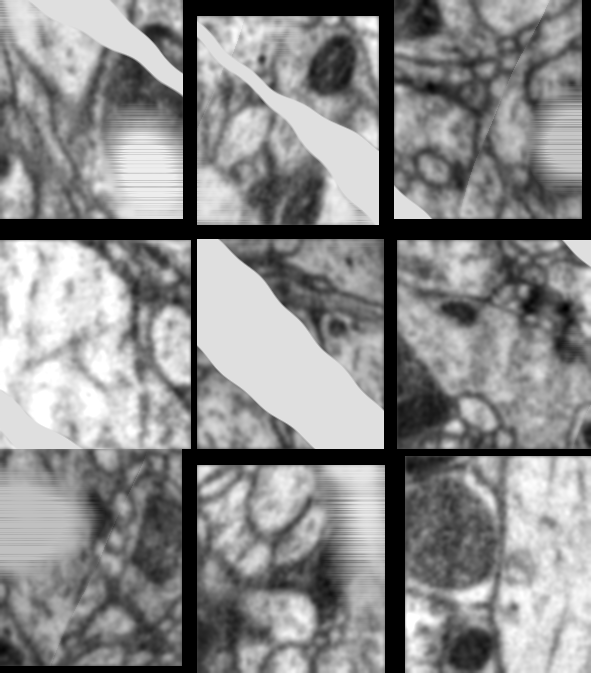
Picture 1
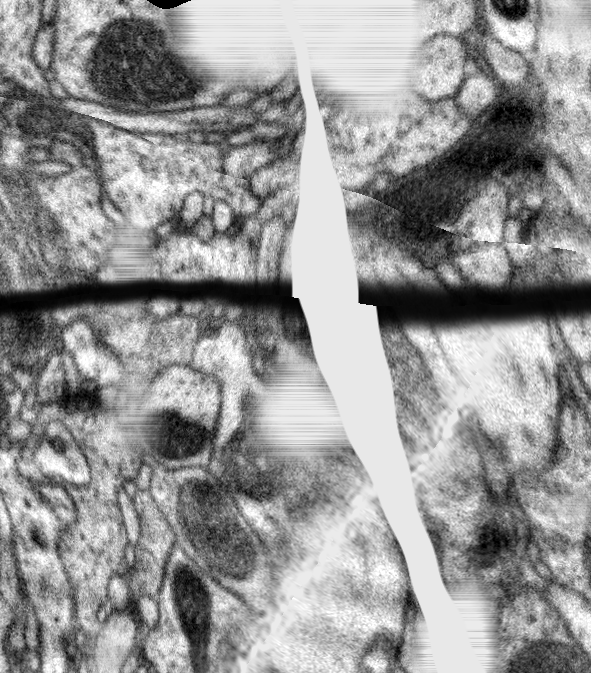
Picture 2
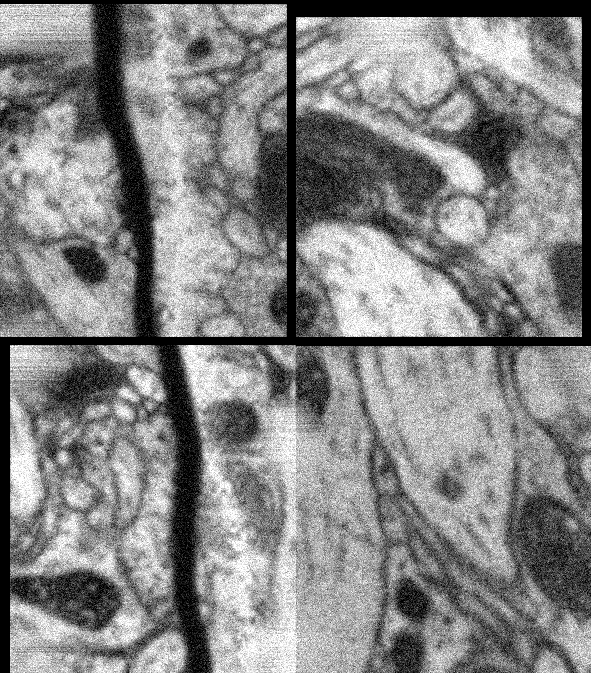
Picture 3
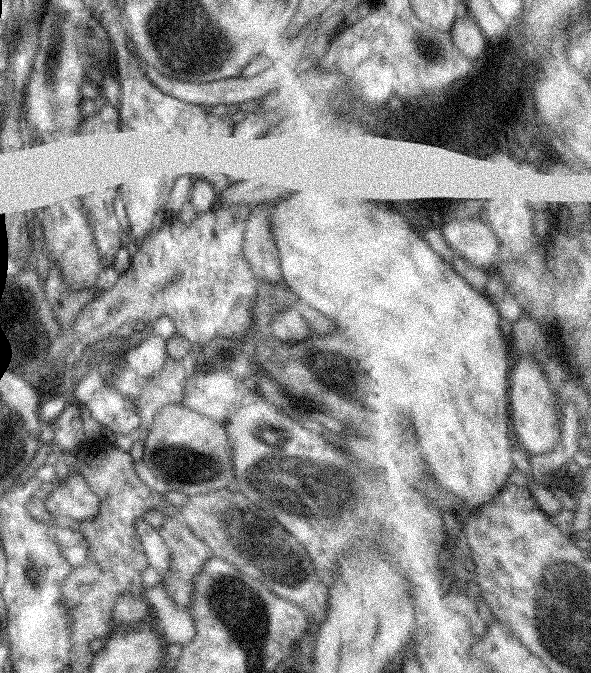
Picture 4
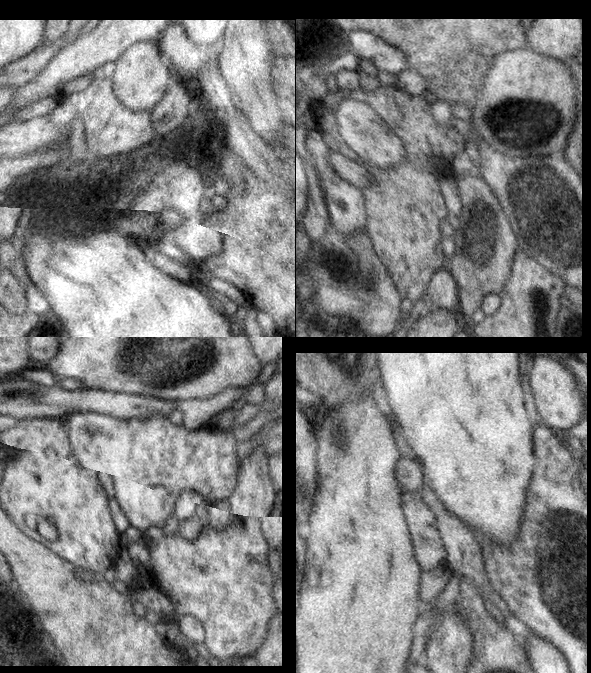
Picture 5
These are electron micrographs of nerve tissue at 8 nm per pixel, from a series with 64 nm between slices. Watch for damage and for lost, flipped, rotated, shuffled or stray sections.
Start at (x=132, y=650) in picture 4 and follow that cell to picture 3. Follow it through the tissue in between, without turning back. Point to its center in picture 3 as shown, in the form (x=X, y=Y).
(x=156, y=671)

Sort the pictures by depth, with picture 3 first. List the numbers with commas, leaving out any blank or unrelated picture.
3, 1, 5, 2, 4

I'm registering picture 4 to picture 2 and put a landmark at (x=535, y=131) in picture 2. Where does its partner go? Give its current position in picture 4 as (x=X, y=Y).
(x=524, y=98)

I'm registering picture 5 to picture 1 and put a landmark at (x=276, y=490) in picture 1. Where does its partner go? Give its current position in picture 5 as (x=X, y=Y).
(x=135, y=84)

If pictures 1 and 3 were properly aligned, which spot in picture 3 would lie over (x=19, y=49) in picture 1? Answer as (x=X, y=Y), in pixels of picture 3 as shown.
(x=417, y=501)

